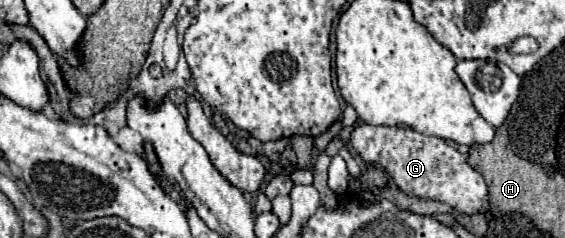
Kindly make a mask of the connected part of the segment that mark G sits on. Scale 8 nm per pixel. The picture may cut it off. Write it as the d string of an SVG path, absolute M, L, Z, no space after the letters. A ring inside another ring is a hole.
M362 124L352 132L350 146L364 158L364 162L382 166L394 184L408 194L446 202L460 214L476 214L488 200L488 186L484 178L442 138L424 136L412 128Z

